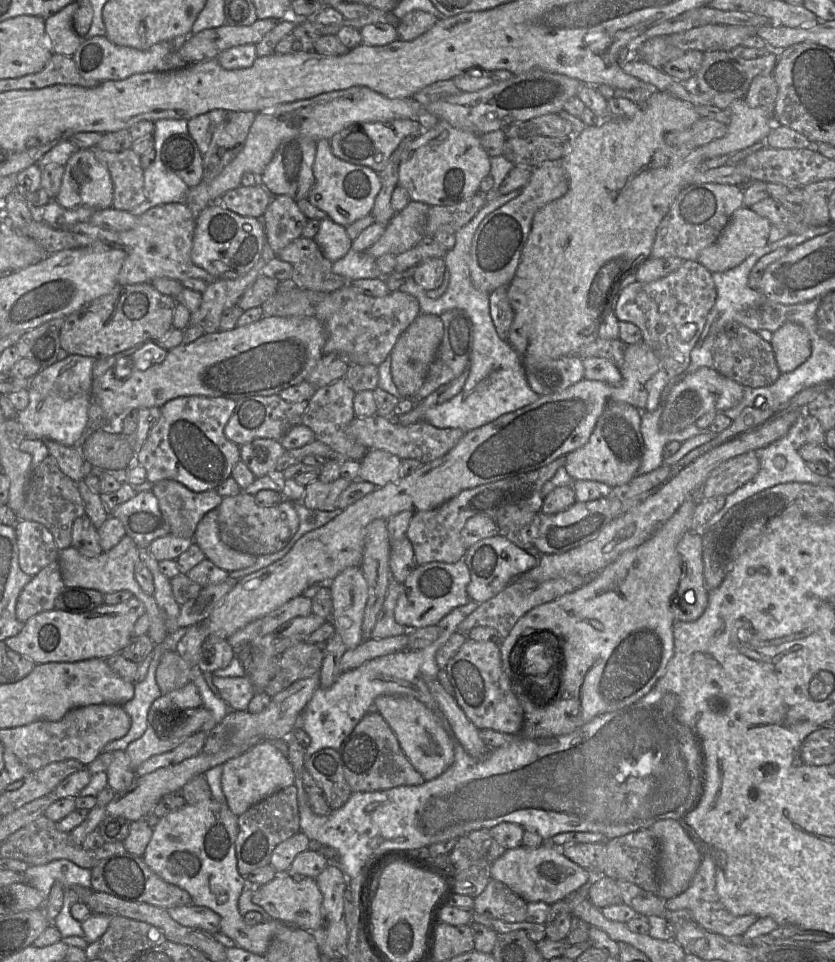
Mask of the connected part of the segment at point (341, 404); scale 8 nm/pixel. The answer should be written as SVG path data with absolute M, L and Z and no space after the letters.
M344 378L332 384L316 389L308 400L307 409L302 417L301 424L309 427L315 434L315 439L329 447L336 453L337 460L360 461L368 448L357 441L350 430L350 423L356 417L353 409L355 392L349 387Z

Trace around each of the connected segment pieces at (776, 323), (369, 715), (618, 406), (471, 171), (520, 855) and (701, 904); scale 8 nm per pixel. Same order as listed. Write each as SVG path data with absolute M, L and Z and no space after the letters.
M768 242L765 247L757 249L752 255L746 258L738 266L725 272L712 273L712 278L716 287L716 302L713 308L707 315L704 329L701 333L702 339L695 345L690 353L690 363L685 373L692 373L701 367L713 367L712 347L718 332L730 322L738 322L752 331L771 329L771 333L787 323L786 317L781 316L781 313L775 312L774 303L769 301L760 290L753 290L748 285L749 274L753 266L760 257L765 255L767 249L773 242Z
M373 708L362 717L338 751L351 792L372 792L397 786L421 785L425 782L405 756L388 723Z
M609 402L598 418L588 442L565 456L564 468L573 480L593 480L610 487L631 481L638 475L644 455L640 431L642 411L624 402Z
M439 120L403 151L397 185L406 189L411 200L428 206L449 206L478 193L480 182L490 175L490 167L490 157L481 145L480 135Z
M546 842L539 847L530 848L520 845L506 850L490 869L491 879L507 886L512 892L529 902L554 904L577 892L592 880L592 873L566 858L559 847Z
M702 854L701 865L690 886L683 893L667 899L666 908L671 911L688 909L701 927L710 932L721 934L726 938L743 935L759 918L756 915L736 916L725 908L716 890L716 867L709 854Z

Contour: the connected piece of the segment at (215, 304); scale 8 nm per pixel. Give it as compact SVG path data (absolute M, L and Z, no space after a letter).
M265 241L260 259L247 274L235 279L207 283L202 292L200 307L190 315L190 325L201 327L205 334L219 331L222 312L237 304L243 293L261 276L264 265L274 257L276 254Z

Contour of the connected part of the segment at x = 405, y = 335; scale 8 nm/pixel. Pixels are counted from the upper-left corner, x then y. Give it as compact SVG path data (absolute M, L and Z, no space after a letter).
M420 313L397 339L391 353L392 380L403 398L413 398L423 385L443 337L440 316Z

